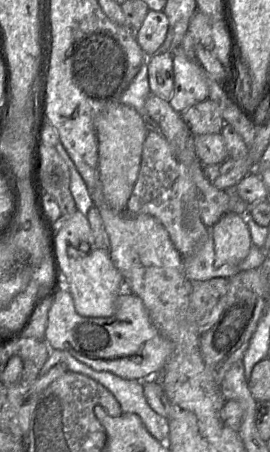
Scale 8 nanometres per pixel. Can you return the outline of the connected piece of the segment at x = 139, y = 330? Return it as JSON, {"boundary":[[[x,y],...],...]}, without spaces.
{"boundary":[[[125,287],[117,297],[116,311],[110,317],[85,317],[77,313],[72,295],[61,288],[48,312],[44,340],[49,356],[52,351],[69,352],[97,371],[111,372],[124,379],[151,378],[163,369],[173,354],[173,344],[152,323],[143,301]]]}

